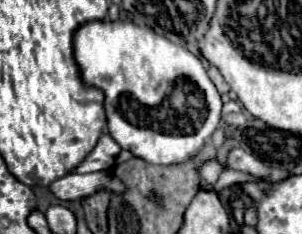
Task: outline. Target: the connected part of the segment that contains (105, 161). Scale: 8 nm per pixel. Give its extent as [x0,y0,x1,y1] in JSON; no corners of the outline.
[75,134,121,172]

